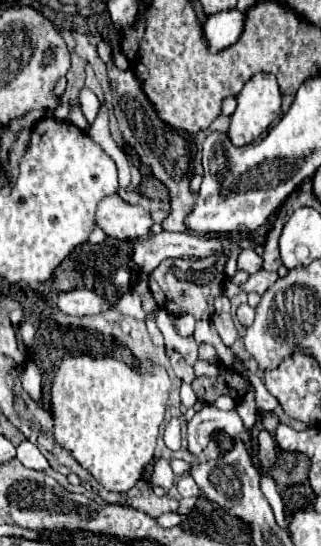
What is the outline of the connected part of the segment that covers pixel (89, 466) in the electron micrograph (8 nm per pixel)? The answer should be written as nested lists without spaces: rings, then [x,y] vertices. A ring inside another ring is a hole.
[[[68,355],[56,367],[52,381],[52,399],[50,399],[52,417],[54,417],[52,437],[88,473],[92,473],[102,487],[106,487],[108,491],[126,493],[142,477],[144,465],[154,457],[156,437],[160,423],[164,421],[170,389],[172,389],[172,381],[166,369],[152,361],[142,361],[136,367],[130,367],[114,357],[94,359],[88,355],[78,355],[78,357]]]

